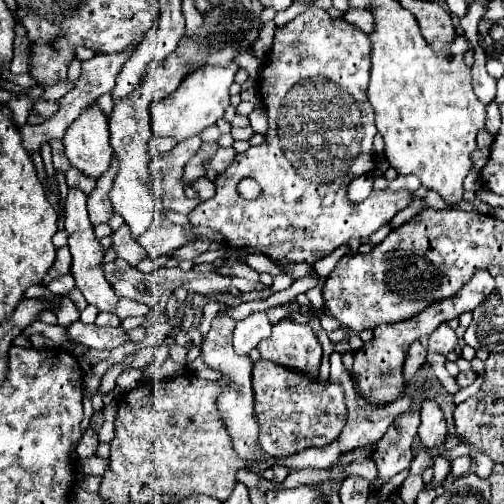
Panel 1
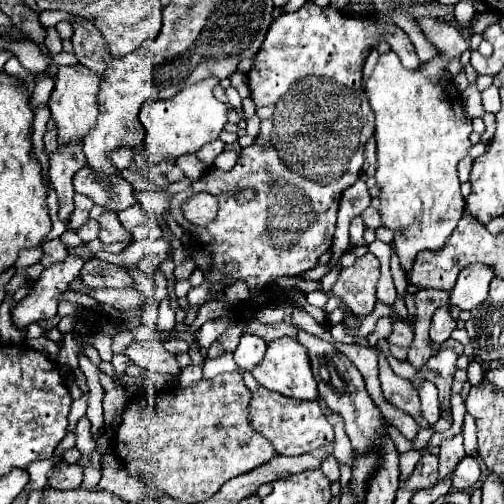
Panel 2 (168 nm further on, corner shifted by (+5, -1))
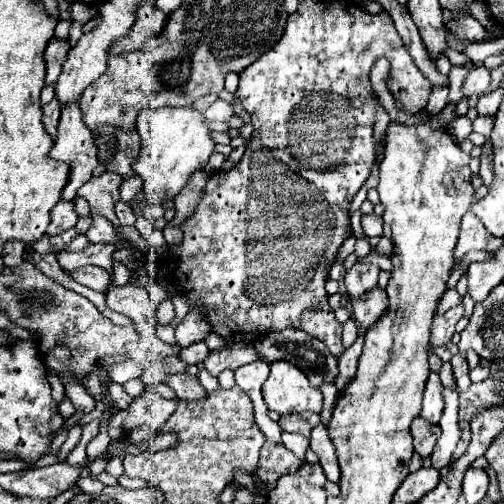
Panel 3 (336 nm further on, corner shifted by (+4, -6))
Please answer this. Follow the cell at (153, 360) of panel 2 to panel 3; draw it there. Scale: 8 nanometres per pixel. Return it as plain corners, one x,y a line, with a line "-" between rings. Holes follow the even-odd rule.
177,373
167,379
167,385
177,393
183,401
201,401
207,399
207,391
201,387
197,377
191,377
187,373

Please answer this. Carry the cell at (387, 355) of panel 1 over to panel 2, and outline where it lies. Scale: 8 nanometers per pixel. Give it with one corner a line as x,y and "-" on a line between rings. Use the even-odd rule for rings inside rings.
472,264
466,266
460,272
460,278
456,280
456,286
450,290
448,308
460,308
460,310
472,310
480,306
488,298
488,284
494,278
492,268
484,264

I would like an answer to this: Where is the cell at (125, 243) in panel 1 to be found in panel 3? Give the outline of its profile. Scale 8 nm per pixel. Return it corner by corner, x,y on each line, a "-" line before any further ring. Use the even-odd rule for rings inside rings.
93,215
93,223
91,227
87,229
85,237
91,241
91,243
117,243
117,237
115,237
115,227
105,221
101,215

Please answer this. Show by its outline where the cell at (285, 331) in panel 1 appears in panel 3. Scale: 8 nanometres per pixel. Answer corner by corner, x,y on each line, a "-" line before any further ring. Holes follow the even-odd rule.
285,361
271,365
271,375
263,383
263,397
269,411
277,411
279,415
303,411
321,413
323,405
321,391
311,387
301,369

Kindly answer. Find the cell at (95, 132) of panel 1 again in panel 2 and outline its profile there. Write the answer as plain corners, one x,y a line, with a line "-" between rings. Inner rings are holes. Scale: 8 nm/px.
74,64
74,66
58,68
56,88
50,96
50,112
52,112
52,120
56,122
56,128
58,128
58,144
60,146
84,142
84,138
96,128
96,120
100,114
98,106
96,106
98,90
100,90
100,78
86,66

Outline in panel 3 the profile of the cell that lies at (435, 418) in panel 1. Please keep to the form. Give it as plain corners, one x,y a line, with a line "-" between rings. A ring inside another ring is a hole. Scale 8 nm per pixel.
431,373
429,375
429,381
427,381
427,387
425,387
425,397
423,397
423,411
421,411
421,417
431,421
431,423
437,423
441,419
441,413
443,413
443,393
441,393
441,381
439,381
439,375
437,373

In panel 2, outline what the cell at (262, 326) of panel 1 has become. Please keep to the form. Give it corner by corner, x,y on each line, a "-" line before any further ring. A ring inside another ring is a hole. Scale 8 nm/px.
242,334
240,344
234,350
234,360
240,366
242,372
250,372
252,366
260,364
260,358
264,358
266,342
256,334

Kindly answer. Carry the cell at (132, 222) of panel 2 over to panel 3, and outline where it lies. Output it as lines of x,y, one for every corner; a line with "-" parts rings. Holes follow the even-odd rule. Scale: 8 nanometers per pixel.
117,201
115,203
115,215
117,215
117,219
119,219
121,225
135,225
135,215
133,215
129,203

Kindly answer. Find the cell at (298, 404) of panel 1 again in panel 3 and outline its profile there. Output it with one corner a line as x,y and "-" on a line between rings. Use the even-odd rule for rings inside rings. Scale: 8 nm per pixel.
293,413
293,415
283,415
279,425
283,431
289,431
289,433
301,433
305,437
311,435
311,429
319,423
319,415
313,415
313,413

